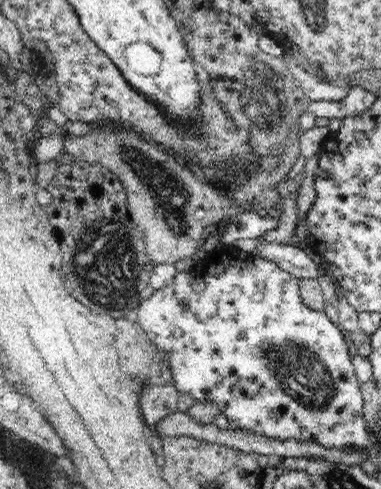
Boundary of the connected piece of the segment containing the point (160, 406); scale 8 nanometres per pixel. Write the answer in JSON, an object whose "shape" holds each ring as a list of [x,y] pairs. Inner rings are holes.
{"shape":[[[174,380],[168,384],[143,386],[141,408],[147,424],[158,424],[166,417],[178,413],[178,396],[180,392]]]}

